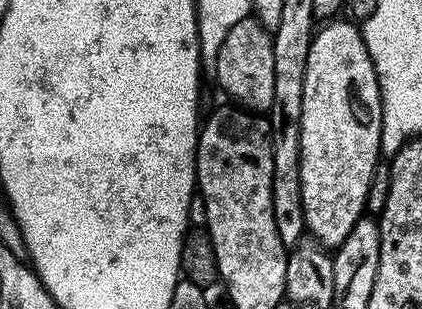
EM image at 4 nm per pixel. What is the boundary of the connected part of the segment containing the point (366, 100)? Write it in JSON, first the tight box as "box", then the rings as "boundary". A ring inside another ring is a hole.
{"box":[301,20,381,247],"boundary":[[[326,20],[313,34],[313,42],[307,51],[307,67],[303,79],[303,115],[301,116],[301,194],[303,195],[303,215],[305,216],[306,230],[313,240],[326,247],[336,247],[351,235],[351,227],[366,212],[365,200],[368,197],[368,188],[371,187],[373,172],[377,170],[381,152],[381,85],[377,81],[377,72],[371,63],[371,55],[367,51],[367,43],[363,39],[360,28],[352,20]]]}

